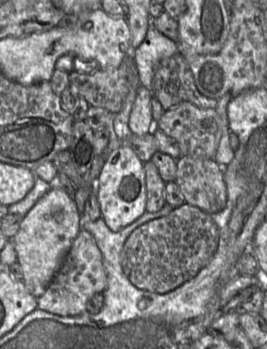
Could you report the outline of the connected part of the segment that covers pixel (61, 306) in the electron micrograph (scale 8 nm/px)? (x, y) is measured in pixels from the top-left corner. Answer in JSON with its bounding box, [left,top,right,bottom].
[37,228,107,316]

